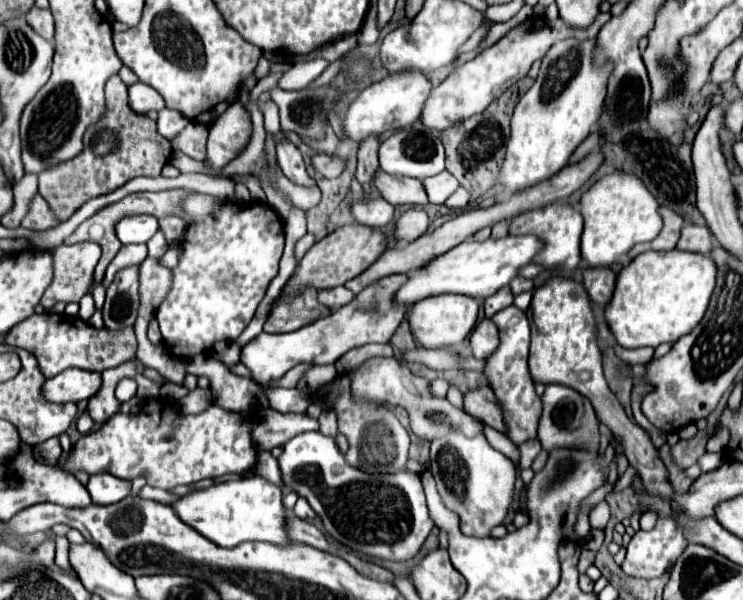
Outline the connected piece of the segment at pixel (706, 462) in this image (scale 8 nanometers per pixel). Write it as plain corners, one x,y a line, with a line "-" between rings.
704,453
700,459
698,459
698,465
702,467
702,471
712,471
712,469
718,469
720,465
724,463
724,455
722,453

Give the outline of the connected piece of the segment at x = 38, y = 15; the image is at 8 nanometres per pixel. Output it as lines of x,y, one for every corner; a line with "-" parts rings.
32,7
32,9
26,13
26,21
28,21
28,25
32,25
34,31
40,33
40,37
52,41
52,37
54,37
54,19
52,19
50,9

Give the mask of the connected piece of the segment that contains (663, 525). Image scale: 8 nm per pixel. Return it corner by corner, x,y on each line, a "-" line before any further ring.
676,515
672,519
662,519
662,521
656,523
656,527
652,531
648,531
648,533
638,531
630,539
628,553
626,553
626,559
622,563
622,569
624,569
626,575
632,575
632,577
644,577
644,579
660,577
674,565
674,561
682,555
686,545
688,545
688,541
684,539
684,533
682,533
682,527
676,521

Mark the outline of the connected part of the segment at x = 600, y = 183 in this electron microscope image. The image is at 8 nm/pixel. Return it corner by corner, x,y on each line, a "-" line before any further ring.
604,175
582,197
580,213
584,217
582,259
590,267
610,267
620,255
626,255
636,243
652,241
662,229
658,201
636,175

